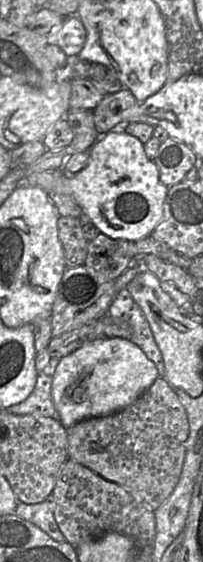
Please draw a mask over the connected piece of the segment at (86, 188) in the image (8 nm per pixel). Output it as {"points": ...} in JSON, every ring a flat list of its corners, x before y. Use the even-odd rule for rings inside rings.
{"points":[[115,128,105,135,100,135,98,140,92,145,89,150,90,158,87,165,78,173,74,175,66,175,63,172,57,171,44,171,34,172,24,178,24,183,30,186,38,186,49,191,62,191,69,192,78,205,82,208,83,214,88,216,90,220,96,225,99,231,112,239,124,239,127,241,135,242,142,238,151,236,156,226,160,223,163,217,164,202,168,193,168,186,164,185,159,178,159,170,154,160,149,159,144,151,144,144,135,136,126,133,122,128]]}

